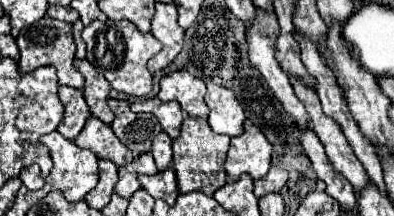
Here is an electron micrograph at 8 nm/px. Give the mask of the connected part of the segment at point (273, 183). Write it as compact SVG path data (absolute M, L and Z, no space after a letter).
M270 167L268 175L254 181L254 195L264 197L268 193L278 193L286 185L286 181L288 181L288 171L278 169L278 167Z

